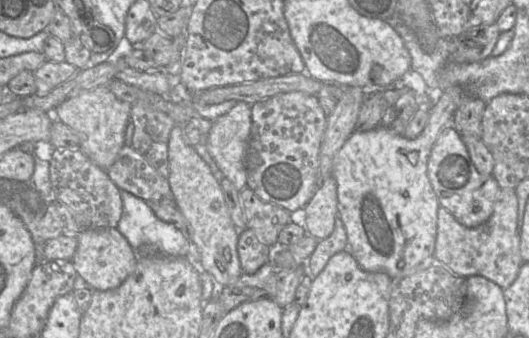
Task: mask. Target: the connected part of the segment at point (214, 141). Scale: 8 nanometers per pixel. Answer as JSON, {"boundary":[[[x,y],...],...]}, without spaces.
{"boundary":[[[238,101],[229,112],[213,121],[205,141],[209,154],[238,191],[247,186],[247,150],[252,122],[251,107],[252,105],[244,101]]]}

